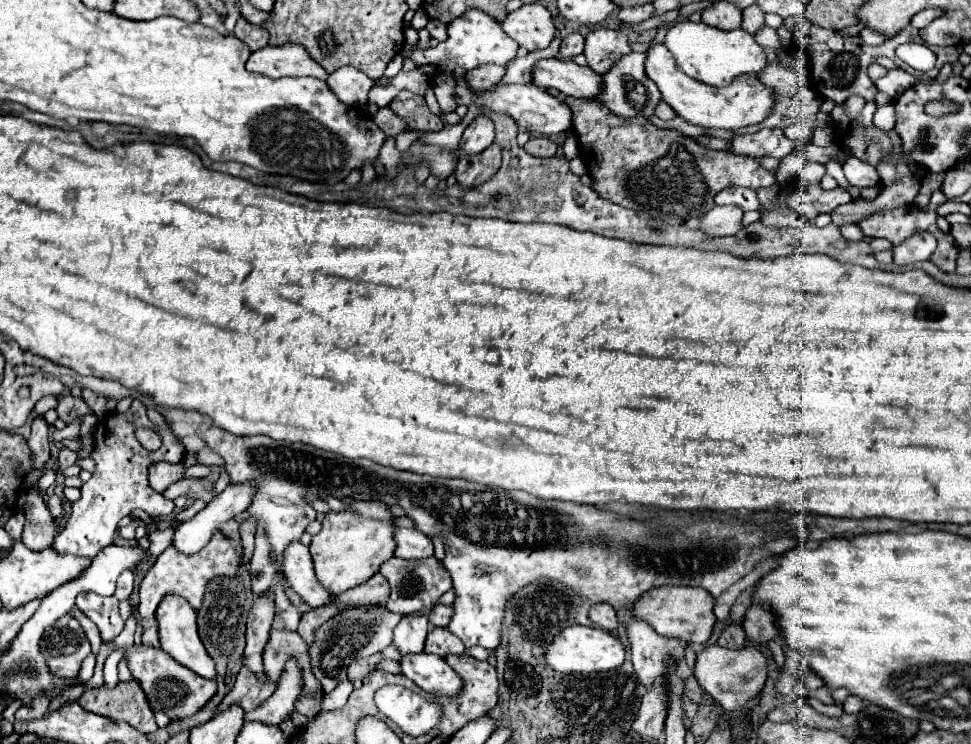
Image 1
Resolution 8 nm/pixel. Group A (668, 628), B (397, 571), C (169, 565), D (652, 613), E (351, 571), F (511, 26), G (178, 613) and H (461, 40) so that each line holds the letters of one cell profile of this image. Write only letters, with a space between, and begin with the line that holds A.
A D
B
C
E
F
G
H

